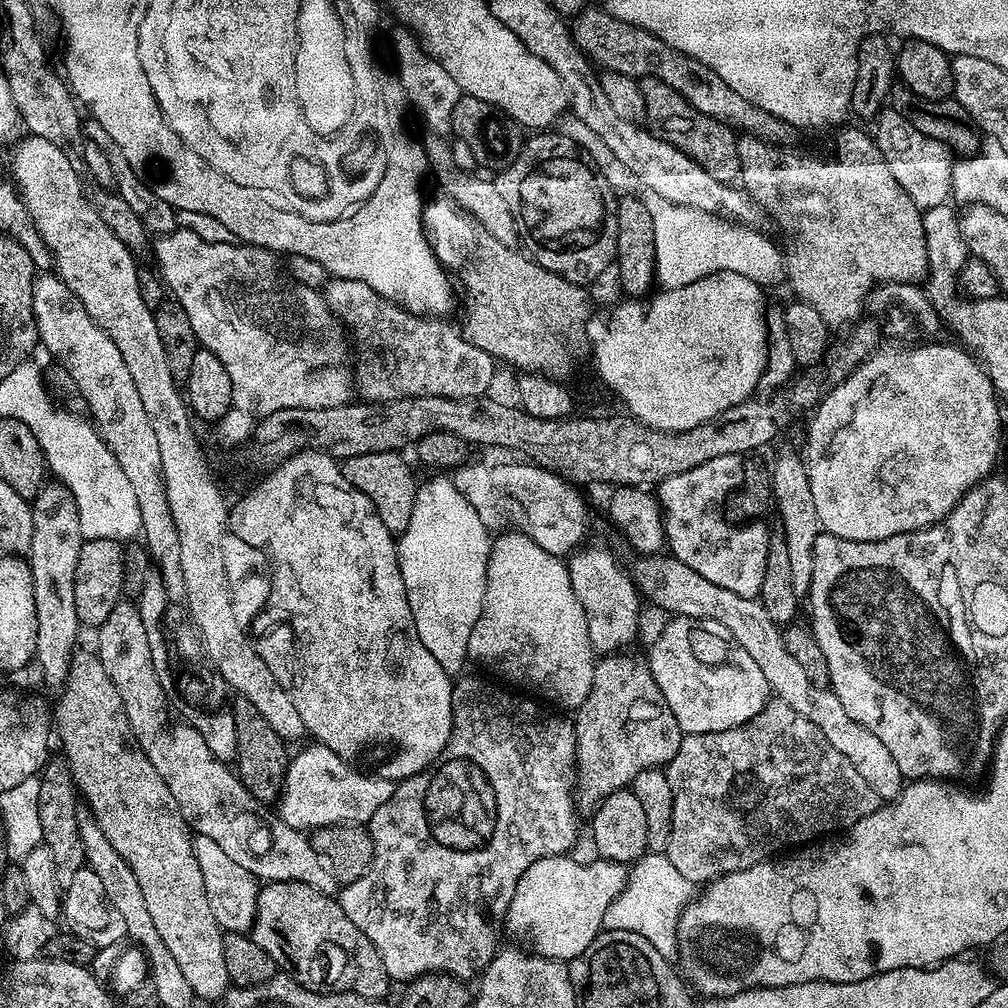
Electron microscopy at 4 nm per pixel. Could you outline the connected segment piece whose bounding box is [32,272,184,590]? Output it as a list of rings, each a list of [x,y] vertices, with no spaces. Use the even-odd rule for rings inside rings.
[[[42,272],[32,287],[36,332],[42,348],[69,372],[75,391],[84,395],[88,403],[87,415],[106,446],[118,458],[122,474],[130,478],[134,486],[134,498],[138,498],[142,543],[148,550],[151,563],[158,569],[161,582],[169,590],[183,589],[182,557],[178,547],[178,530],[170,514],[170,502],[166,502],[166,486],[162,474],[162,454],[158,454],[158,438],[146,418],[142,398],[134,390],[134,378],[126,370],[126,362],[109,334],[95,323],[86,312],[84,304],[63,280],[52,272]]]

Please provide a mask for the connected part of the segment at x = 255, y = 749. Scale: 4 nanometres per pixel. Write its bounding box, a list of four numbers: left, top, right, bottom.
[230,696,289,802]

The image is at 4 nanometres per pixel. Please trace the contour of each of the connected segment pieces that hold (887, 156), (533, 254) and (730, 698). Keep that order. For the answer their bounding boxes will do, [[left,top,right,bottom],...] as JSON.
[[874,106,954,210],[494,130,618,286],[646,615,770,734]]

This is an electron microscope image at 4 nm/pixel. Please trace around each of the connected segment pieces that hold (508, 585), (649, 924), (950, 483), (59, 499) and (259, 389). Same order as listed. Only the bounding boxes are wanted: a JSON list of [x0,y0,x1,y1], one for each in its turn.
[[468,530,596,710],[604,852,694,958],[806,344,1000,542],[26,482,84,690],[155,227,354,418]]

